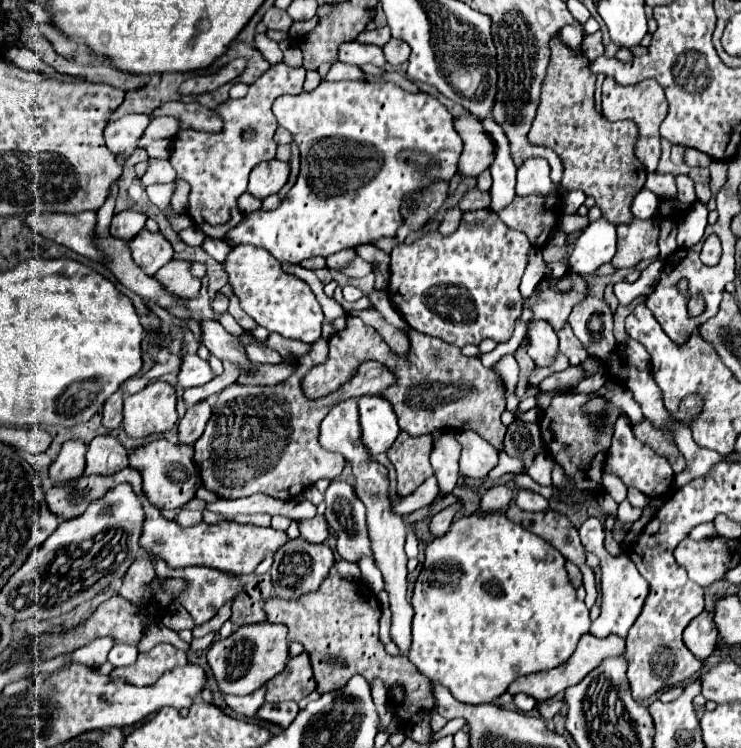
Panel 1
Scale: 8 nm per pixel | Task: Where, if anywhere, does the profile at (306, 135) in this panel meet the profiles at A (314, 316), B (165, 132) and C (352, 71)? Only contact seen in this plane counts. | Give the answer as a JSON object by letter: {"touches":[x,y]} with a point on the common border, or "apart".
{"A":{"touches":[259,247]},"B":"apart","C":{"touches":[342,80]}}

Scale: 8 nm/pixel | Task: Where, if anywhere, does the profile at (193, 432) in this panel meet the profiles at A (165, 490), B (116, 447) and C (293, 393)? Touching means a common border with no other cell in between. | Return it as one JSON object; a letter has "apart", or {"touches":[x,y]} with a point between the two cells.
{"A":{"touches":[185,444]},"B":"apart","C":{"touches":[204,428]}}

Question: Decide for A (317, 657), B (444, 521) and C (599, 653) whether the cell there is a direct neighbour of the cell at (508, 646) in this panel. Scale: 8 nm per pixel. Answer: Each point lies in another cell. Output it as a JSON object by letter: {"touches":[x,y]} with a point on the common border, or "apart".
{"A":{"touches":[417,669]},"B":{"touches":[446,532]},"C":{"touches":[551,668]}}

